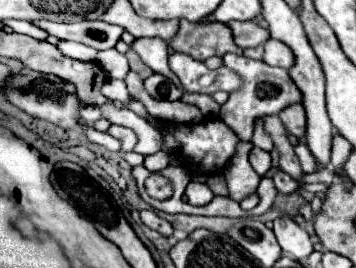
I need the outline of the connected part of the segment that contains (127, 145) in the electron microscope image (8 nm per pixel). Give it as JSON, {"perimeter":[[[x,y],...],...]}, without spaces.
{"perimeter":[[[111,126],[109,130],[107,130],[113,138],[117,138],[119,142],[121,142],[121,154],[125,154],[125,152],[129,152],[129,150],[133,150],[135,148],[135,144],[137,144],[137,136],[135,136],[135,132],[131,130],[131,128],[123,128],[123,126]]]}

